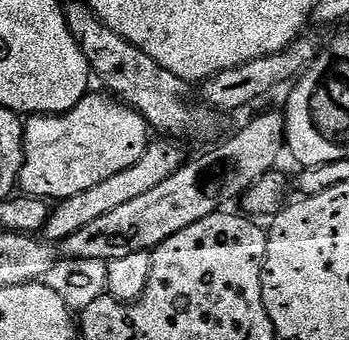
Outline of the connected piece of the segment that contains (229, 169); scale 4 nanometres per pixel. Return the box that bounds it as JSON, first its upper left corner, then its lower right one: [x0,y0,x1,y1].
[60,112,286,262]

